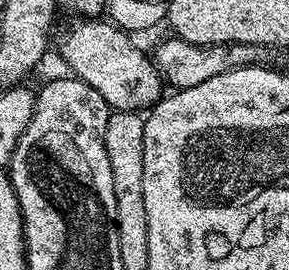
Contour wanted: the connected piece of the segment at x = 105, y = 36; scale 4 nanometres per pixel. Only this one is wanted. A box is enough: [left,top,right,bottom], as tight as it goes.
[55,19,163,111]

